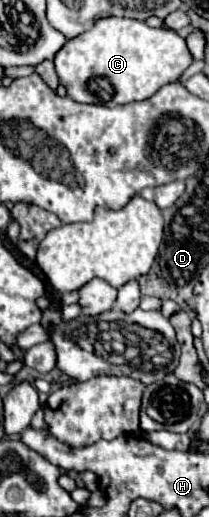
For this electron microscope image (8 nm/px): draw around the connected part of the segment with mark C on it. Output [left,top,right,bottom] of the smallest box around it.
[54,17,192,107]

